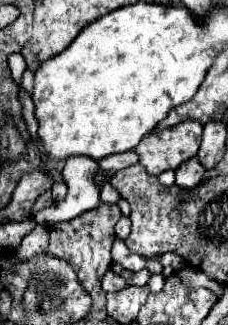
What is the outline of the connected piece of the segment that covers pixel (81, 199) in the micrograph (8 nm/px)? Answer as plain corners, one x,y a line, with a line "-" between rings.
69,157
65,161
65,167
61,171
65,185
69,187
69,193
65,201
55,203
51,211
37,211
33,217
39,225
55,225
69,219
75,219
77,215
97,209
99,199
99,187
95,183
95,175
99,173
97,161
89,157

